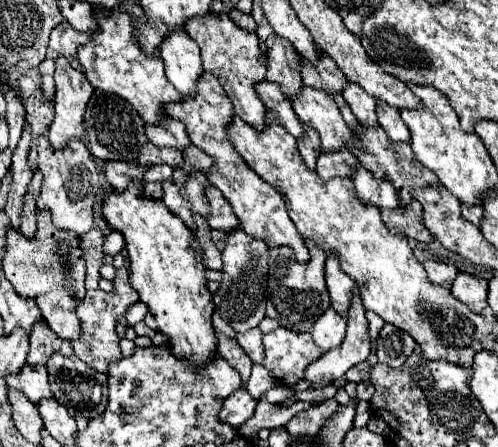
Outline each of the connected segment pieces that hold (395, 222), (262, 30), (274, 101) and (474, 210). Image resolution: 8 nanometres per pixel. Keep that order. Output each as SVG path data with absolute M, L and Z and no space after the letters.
M412 200L408 206L398 206L396 210L382 210L382 220L390 230L400 232L410 240L430 242L432 234L424 228L420 216L422 216L422 206L416 200Z
M252 8L252 18L256 20L256 36L264 44L266 38L270 36L270 32L272 32L272 26L268 24L268 20L264 18L264 14L262 14L260 8Z
M256 82L256 88L258 96L262 98L264 106L268 110L274 110L280 118L280 122L284 124L284 128L294 136L294 138L302 138L302 124L300 120L296 118L294 110L292 110L292 104L290 100L286 98L286 94L282 90L278 90L278 86L270 84L270 82Z
M462 204L462 216L468 220L468 222L472 222L472 224L480 224L480 218L482 218L482 206L480 204L476 204L476 206L466 206L466 204Z

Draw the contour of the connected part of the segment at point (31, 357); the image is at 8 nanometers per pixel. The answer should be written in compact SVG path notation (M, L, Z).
M46 322L36 324L36 328L32 328L32 336L30 336L30 350L28 350L28 362L30 364L46 364L52 352L59 351L68 356L73 353L70 340L62 340L58 338Z

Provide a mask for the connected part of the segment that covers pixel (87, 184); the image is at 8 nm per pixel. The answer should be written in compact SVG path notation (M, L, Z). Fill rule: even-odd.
M48 136L38 138L38 170L44 174L40 196L36 206L40 210L48 208L52 212L52 220L62 230L72 230L78 236L86 234L92 228L92 214L94 214L94 202L100 190L100 172L96 166L94 156L86 148L82 140L72 138L66 148L52 150Z

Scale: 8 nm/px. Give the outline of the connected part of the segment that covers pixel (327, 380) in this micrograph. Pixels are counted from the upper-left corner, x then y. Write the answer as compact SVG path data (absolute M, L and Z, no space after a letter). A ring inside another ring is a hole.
M360 286L352 290L352 302L348 310L348 326L342 344L334 350L328 350L322 358L312 362L306 370L306 382L312 382L312 388L324 388L334 380L342 378L350 368L364 362L370 354L370 336L368 320L364 316L364 306L360 298Z

